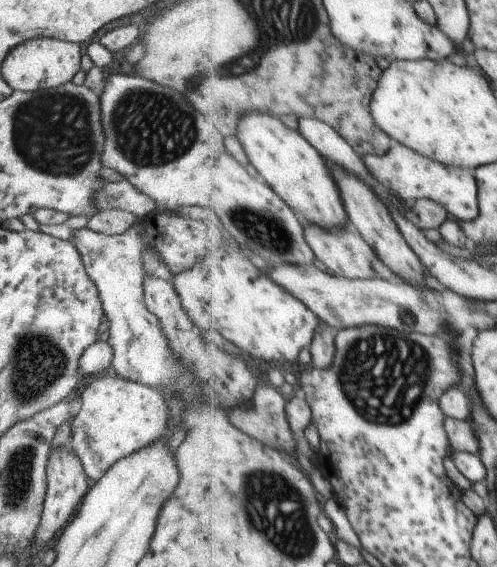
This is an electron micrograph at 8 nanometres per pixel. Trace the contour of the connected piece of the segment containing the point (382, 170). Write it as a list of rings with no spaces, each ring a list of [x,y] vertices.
[[[397,141],[389,153],[365,154],[361,156],[361,160],[365,162],[367,172],[371,172],[371,176],[377,182],[381,182],[383,188],[395,192],[401,201],[431,199],[441,202],[441,206],[445,206],[449,214],[453,214],[459,222],[473,222],[473,219],[480,215],[479,187],[473,173],[474,170],[441,164]]]

